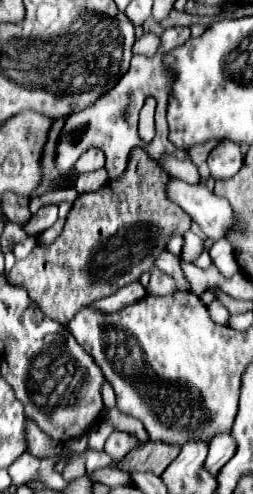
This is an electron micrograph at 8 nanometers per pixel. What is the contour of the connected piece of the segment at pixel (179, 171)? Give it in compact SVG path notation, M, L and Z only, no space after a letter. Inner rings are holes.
M166 156L164 158L162 169L170 176L180 180L185 180L189 184L197 184L199 182L199 172L197 166L191 160L179 160L173 156ZM172 161L173 164L172 164Z

